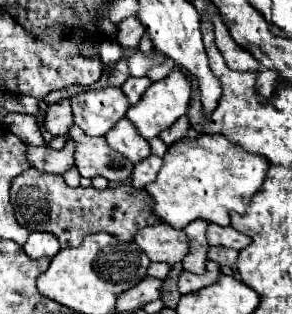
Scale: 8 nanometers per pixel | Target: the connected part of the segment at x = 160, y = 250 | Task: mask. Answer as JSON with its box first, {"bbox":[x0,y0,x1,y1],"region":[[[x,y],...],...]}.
{"bbox":[135,222,191,266],"region":[[[163,222],[139,230],[135,242],[151,262],[167,262],[171,266],[181,262],[191,250],[191,242],[187,236],[183,236],[183,230],[173,230]]]}

